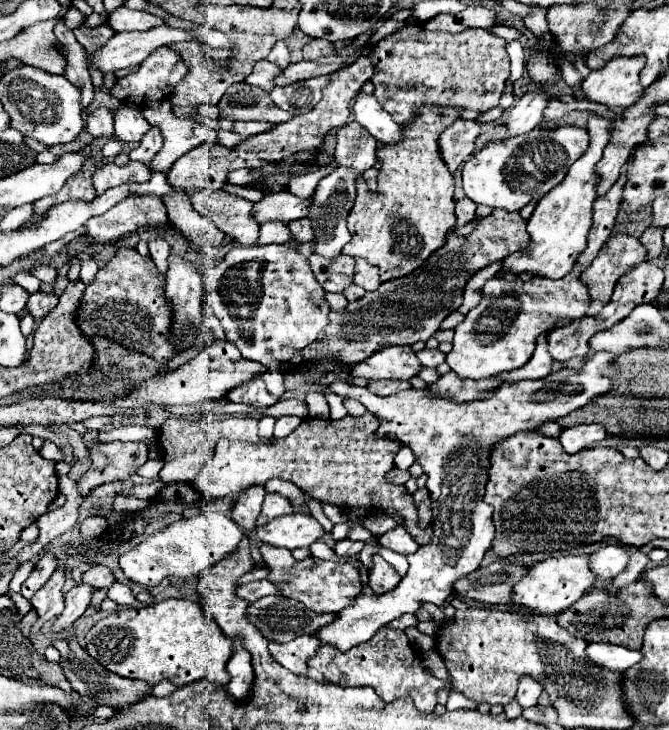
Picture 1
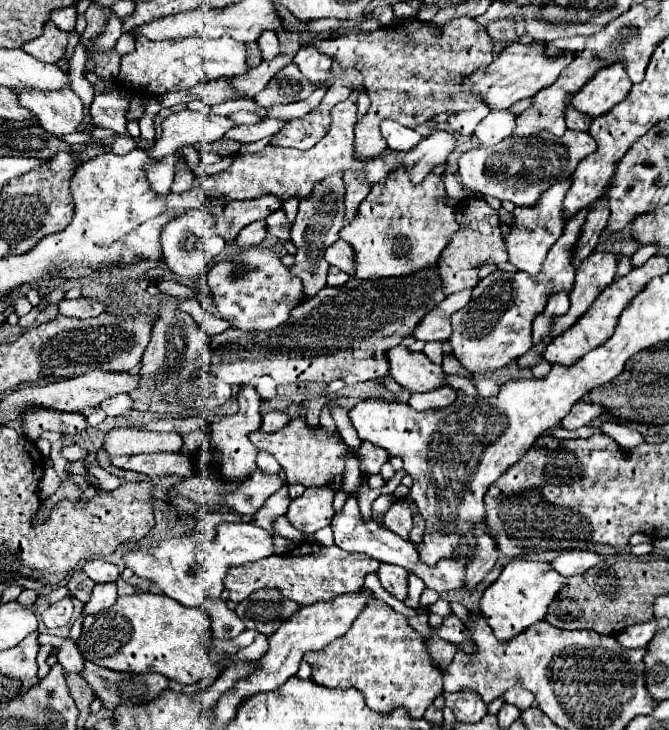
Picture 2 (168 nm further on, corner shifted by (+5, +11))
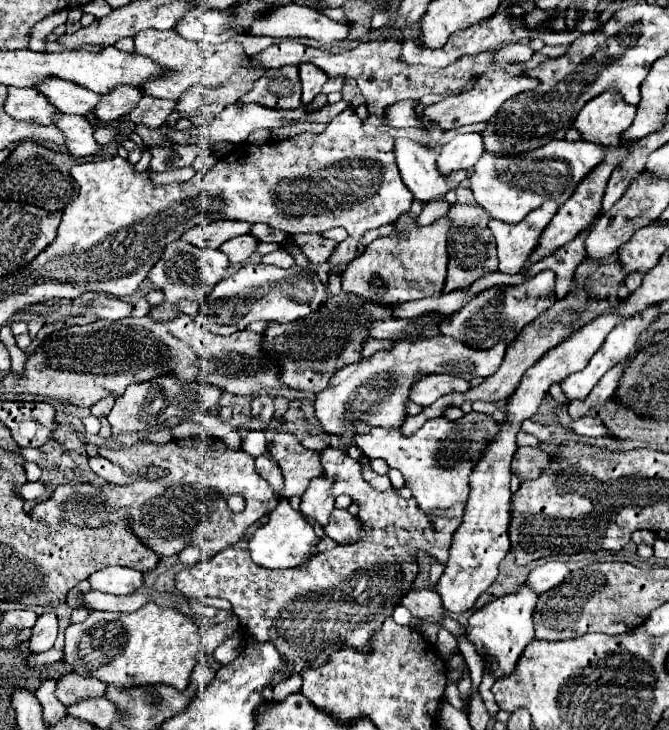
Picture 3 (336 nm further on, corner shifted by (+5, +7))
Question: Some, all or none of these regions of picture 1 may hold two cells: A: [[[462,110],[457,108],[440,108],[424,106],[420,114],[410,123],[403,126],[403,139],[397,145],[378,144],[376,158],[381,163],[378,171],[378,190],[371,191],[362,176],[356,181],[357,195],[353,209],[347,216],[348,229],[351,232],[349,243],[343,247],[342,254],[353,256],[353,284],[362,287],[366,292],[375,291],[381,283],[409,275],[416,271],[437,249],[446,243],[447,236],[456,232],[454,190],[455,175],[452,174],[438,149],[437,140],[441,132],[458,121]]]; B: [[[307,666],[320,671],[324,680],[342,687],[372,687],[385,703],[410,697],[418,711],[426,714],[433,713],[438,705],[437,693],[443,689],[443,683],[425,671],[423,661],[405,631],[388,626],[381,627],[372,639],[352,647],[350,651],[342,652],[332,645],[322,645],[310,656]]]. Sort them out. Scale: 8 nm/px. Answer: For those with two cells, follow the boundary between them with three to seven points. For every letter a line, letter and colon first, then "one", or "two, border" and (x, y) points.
A: two, border (354, 258), (361, 256), (374, 265), (379, 270), (379, 280), (381, 282)
B: one

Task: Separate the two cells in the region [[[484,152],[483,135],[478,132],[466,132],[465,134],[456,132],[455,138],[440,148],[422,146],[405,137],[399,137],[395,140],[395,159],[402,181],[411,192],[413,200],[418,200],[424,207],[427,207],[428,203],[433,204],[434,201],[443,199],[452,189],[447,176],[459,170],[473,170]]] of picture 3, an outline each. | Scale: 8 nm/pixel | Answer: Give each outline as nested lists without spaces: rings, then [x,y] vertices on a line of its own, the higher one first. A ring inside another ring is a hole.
[[[456,132],[455,138],[440,146],[438,151],[436,166],[442,177],[459,170],[473,170],[485,152],[483,135],[478,132]]]
[[[399,137],[395,140],[395,159],[402,181],[411,192],[413,200],[418,200],[424,207],[427,207],[428,203],[433,204],[434,201],[443,199],[447,192],[452,189],[447,177],[442,177],[437,170],[436,159],[438,153],[438,148],[422,146],[412,139]]]

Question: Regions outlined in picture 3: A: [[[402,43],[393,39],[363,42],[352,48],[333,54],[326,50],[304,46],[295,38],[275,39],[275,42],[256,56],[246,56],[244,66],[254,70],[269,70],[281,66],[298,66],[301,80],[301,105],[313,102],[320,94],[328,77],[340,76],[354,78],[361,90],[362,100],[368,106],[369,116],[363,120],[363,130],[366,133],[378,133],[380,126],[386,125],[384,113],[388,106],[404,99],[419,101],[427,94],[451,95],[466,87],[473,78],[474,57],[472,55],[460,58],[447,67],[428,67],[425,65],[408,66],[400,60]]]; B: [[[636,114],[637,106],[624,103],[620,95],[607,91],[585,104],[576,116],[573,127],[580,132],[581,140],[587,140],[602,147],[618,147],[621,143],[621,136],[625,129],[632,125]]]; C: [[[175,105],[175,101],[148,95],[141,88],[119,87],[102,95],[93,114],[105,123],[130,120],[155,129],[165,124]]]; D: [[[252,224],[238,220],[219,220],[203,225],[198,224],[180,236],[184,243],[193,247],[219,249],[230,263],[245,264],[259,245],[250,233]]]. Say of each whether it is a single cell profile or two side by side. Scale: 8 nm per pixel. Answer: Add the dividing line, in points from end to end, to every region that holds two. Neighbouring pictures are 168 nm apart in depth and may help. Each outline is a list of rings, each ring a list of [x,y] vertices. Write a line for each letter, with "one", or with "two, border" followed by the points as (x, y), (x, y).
A: two, border (297, 65), (305, 62), (313, 63), (329, 76)
B: one
C: two, border (144, 93), (132, 109), (114, 120)
D: two, border (249, 233), (231, 237), (218, 248)

